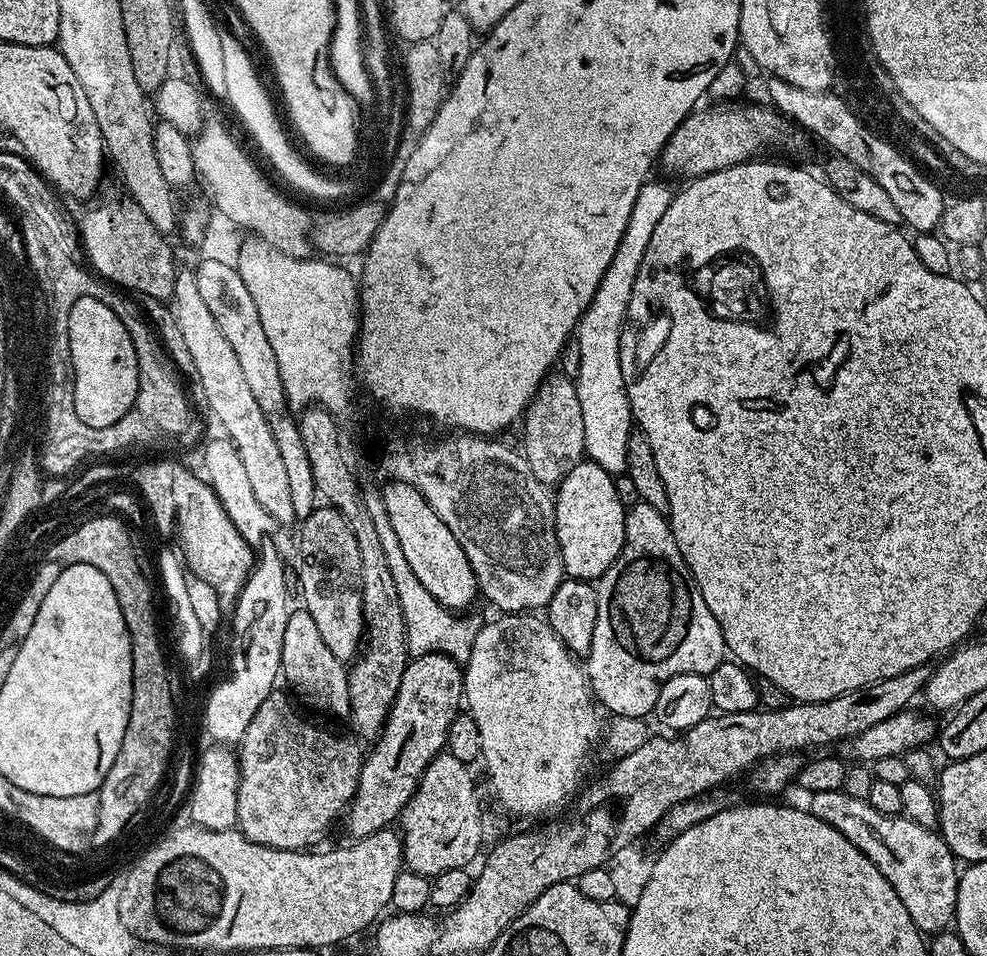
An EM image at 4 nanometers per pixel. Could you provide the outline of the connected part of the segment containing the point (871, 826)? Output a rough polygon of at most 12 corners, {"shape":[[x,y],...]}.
{"shape":[[841,791],[810,797],[894,886],[922,934],[956,914],[939,831]]}

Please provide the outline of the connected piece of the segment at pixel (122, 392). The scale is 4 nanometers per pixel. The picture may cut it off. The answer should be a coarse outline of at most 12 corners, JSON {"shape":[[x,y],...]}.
{"shape":[[107,299],[69,312],[76,417],[106,427],[133,411],[134,342]]}

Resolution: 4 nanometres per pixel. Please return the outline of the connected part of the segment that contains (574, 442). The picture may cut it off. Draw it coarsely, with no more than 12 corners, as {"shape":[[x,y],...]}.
{"shape":[[553,375],[522,417],[522,455],[559,485],[585,459],[582,406]]}

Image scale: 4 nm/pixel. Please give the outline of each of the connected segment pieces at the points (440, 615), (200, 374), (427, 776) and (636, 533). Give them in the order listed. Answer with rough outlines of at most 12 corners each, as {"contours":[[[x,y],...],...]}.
{"contours":[[[384,511],[375,513],[386,566],[398,586],[409,653],[470,658],[456,648],[461,617],[414,578]],[[177,267],[170,307],[195,383],[281,529],[297,523],[278,442],[234,349]],[[469,765],[426,766],[398,821],[407,871],[431,878],[481,855]],[[625,511],[586,657],[612,716],[725,663],[669,517]]]}

